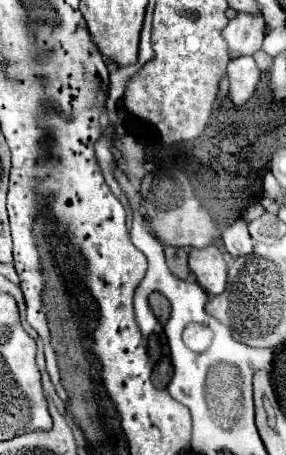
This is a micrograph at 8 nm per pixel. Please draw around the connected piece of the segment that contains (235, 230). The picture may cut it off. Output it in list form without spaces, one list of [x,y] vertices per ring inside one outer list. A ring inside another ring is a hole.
[[[238,219],[230,227],[226,227],[222,233],[222,239],[224,239],[226,251],[234,257],[240,257],[240,255],[246,255],[252,251],[252,237],[248,233],[248,225],[242,219]]]

